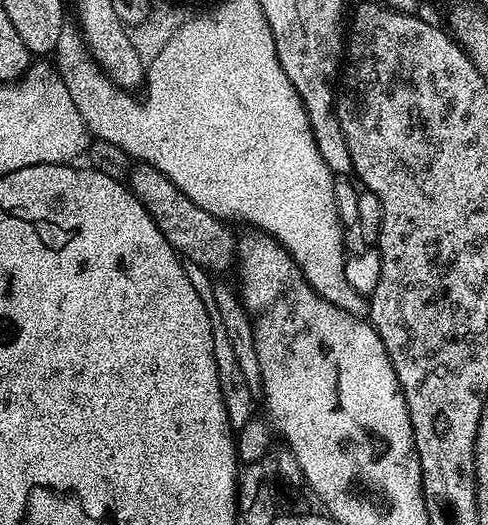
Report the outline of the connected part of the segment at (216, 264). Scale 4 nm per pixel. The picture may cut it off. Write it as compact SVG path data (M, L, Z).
M145 161L139 163L139 167L134 167L130 171L128 186L134 196L146 206L156 225L179 256L211 273L226 271L230 266L230 269L233 268L238 254L239 240L234 239L234 231L229 227L231 224L225 218L200 209L200 205L189 199L162 171L157 171Z

